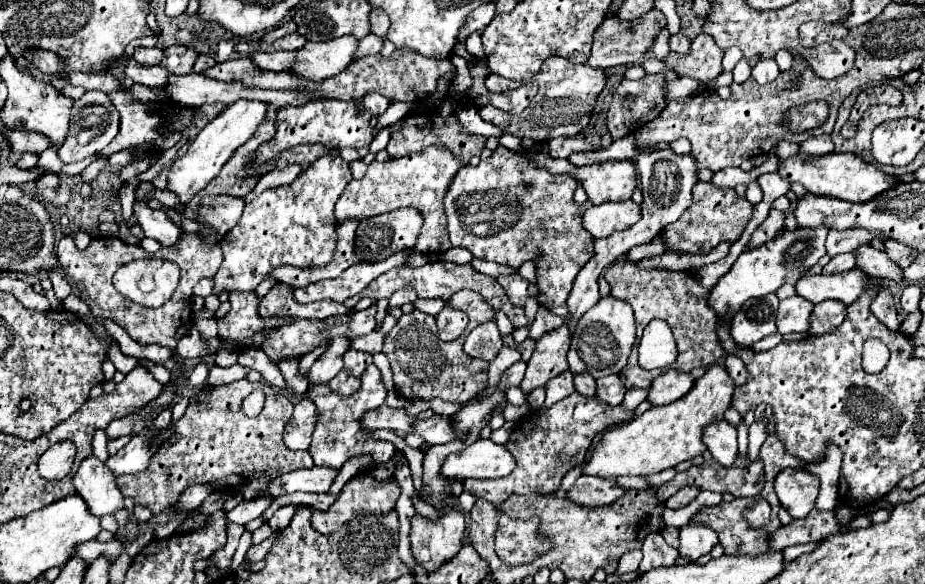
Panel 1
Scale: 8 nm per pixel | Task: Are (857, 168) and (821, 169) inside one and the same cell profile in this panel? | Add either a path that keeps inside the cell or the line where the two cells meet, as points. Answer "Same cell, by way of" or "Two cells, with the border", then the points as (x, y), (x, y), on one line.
Same cell, by way of (842, 174)

